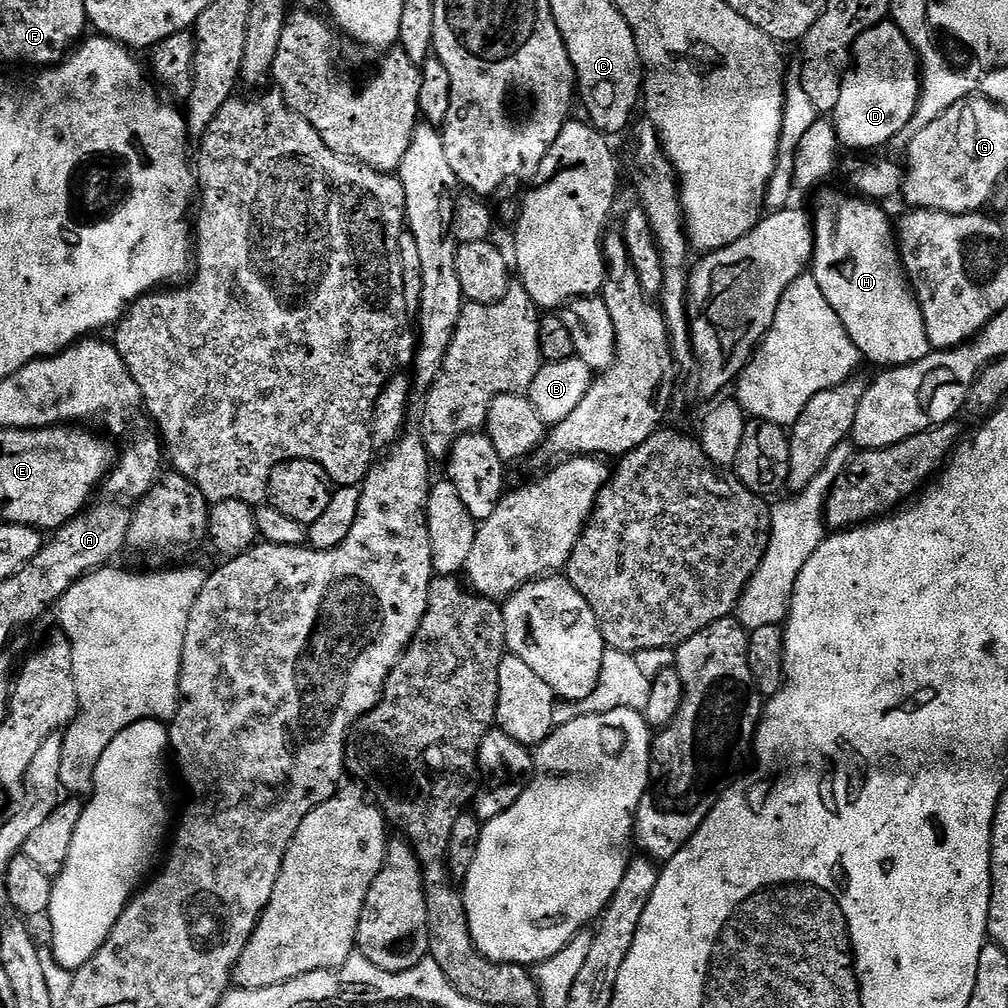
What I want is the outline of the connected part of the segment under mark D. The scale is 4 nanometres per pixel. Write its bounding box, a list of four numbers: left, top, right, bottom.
[830,19,922,148]

